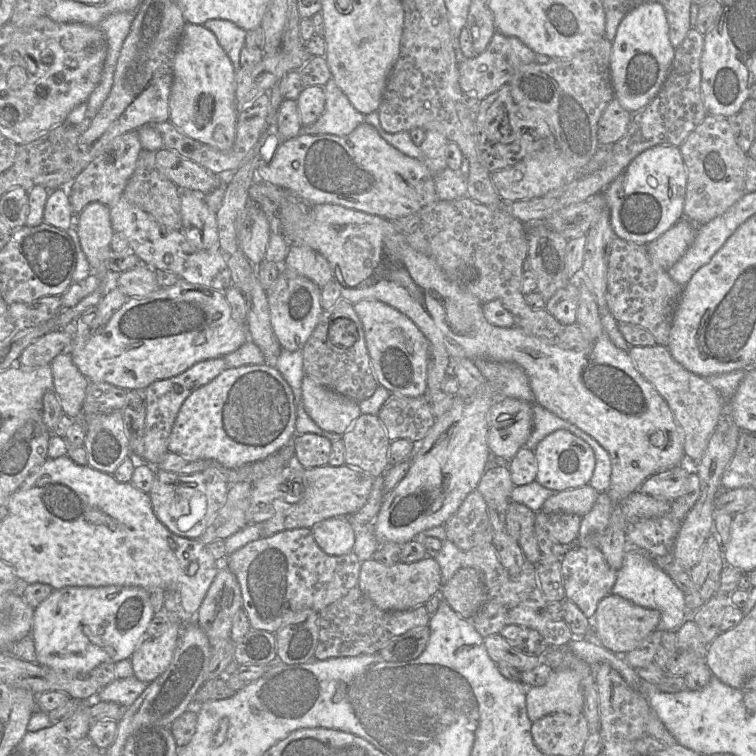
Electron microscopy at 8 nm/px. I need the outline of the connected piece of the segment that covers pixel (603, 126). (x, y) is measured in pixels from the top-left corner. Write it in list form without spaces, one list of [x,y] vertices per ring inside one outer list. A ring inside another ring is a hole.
[[[614,98],[603,111],[599,122],[597,137],[600,146],[611,146],[628,131],[633,114],[624,109]]]

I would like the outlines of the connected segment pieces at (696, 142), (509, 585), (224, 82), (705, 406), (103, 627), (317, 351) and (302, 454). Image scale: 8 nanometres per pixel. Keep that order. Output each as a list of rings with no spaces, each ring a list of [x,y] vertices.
[[[708,114],[679,147],[687,169],[683,217],[701,226],[723,215],[745,193],[748,154],[737,144],[730,120]]]
[[[488,543],[463,551],[462,567],[474,568],[483,576],[487,599],[470,620],[483,638],[500,634],[505,626],[519,625],[539,632],[547,647],[565,646],[572,640],[572,633],[566,622],[564,620],[553,620],[546,611],[548,602],[538,581],[536,565],[528,562],[526,558],[521,574],[512,578],[501,564],[493,543]]]
[[[186,23],[174,59],[169,121],[183,134],[219,151],[230,150],[236,139],[236,71],[215,35],[204,25]]]
[[[654,345],[630,347],[628,350],[636,369],[653,385],[667,402],[676,423],[684,435],[684,464],[694,467],[697,464],[722,417],[722,398],[706,378],[700,377],[679,364],[665,346]]]
[[[69,586],[53,590],[34,609],[31,636],[35,645],[36,662],[57,671],[90,674],[100,663],[116,664],[129,659],[147,631],[154,614],[148,590],[139,586]]]
[[[345,299],[324,310],[312,335],[302,348],[303,369],[317,383],[356,402],[371,397],[378,387],[365,340],[365,332],[354,304]]]
[[[314,433],[295,434],[291,442],[296,463],[305,469],[328,464],[332,448],[328,438]]]

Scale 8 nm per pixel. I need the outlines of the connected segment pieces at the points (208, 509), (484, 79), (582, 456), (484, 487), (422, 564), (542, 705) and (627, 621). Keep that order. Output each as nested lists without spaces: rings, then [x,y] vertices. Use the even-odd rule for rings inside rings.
[[[211,467],[193,474],[156,469],[156,477],[148,494],[155,515],[172,533],[199,539],[224,505],[229,487],[223,475]]]
[[[496,31],[488,47],[482,53],[459,61],[460,86],[470,97],[482,101],[504,84],[509,84],[520,67],[536,62],[535,58],[536,53],[520,39]]]
[[[556,430],[542,439],[534,450],[537,462],[536,481],[555,492],[575,489],[589,483],[594,467],[595,455],[583,439],[567,430]]]
[[[497,466],[484,471],[476,490],[488,503],[510,499],[514,487],[508,469]]]
[[[432,557],[413,563],[398,562],[383,565],[374,559],[362,562],[359,582],[360,590],[383,611],[406,611],[424,605],[433,595],[441,590],[441,571],[439,564]]]
[[[569,669],[553,670],[542,686],[526,688],[526,711],[531,722],[552,714],[583,711],[581,676]]]
[[[609,594],[597,606],[592,620],[592,629],[606,649],[615,654],[626,654],[635,649],[645,637],[656,630],[660,617],[661,614],[658,610],[643,608],[621,596]]]

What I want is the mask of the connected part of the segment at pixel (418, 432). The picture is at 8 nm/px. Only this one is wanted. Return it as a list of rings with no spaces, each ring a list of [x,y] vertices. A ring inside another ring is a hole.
[[[391,394],[377,414],[390,441],[407,439],[420,443],[435,418],[426,397],[406,397]]]

